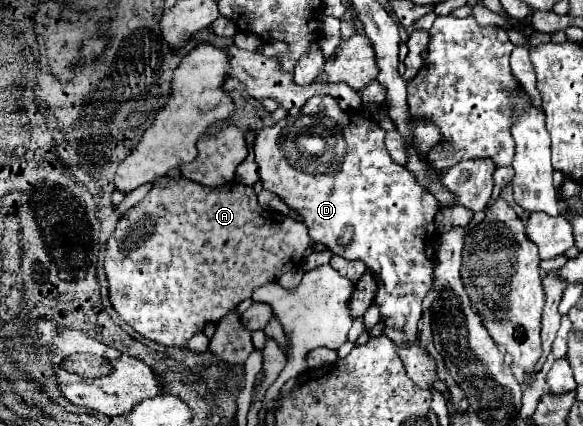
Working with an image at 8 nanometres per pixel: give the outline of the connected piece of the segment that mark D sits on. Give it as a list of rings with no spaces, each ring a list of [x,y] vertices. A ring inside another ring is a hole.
[[[331,95],[311,97],[297,113],[289,113],[287,117],[277,121],[275,125],[263,127],[257,133],[255,143],[253,143],[255,163],[259,165],[259,177],[263,181],[263,187],[267,191],[277,193],[287,203],[289,209],[293,209],[295,213],[299,213],[303,217],[313,243],[325,243],[329,247],[329,251],[335,253],[335,255],[341,255],[341,257],[347,257],[347,259],[361,259],[365,263],[365,267],[373,271],[373,275],[377,277],[377,285],[379,285],[375,301],[381,305],[381,319],[385,321],[385,331],[383,333],[389,335],[395,345],[399,345],[401,341],[413,341],[417,337],[417,323],[419,323],[421,313],[423,313],[423,299],[429,293],[429,289],[433,287],[433,267],[435,267],[435,261],[431,257],[435,253],[435,241],[433,241],[435,239],[435,223],[433,223],[433,217],[441,209],[441,205],[437,205],[437,199],[427,189],[421,187],[421,183],[417,181],[413,171],[409,171],[403,165],[397,165],[391,159],[391,155],[385,147],[387,131],[379,125],[377,119],[373,119],[369,115],[363,115],[363,113],[349,113],[347,123],[349,125],[341,125],[341,107],[337,105],[337,101]]]

